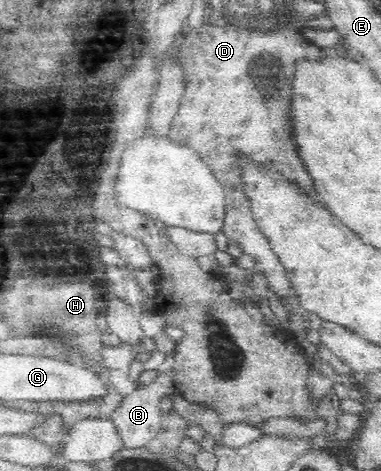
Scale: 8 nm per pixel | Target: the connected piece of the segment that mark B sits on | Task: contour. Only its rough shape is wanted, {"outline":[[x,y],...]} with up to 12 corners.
{"outline":[[173,369],[122,396],[110,415],[123,445],[160,433],[159,403],[175,393]]}

